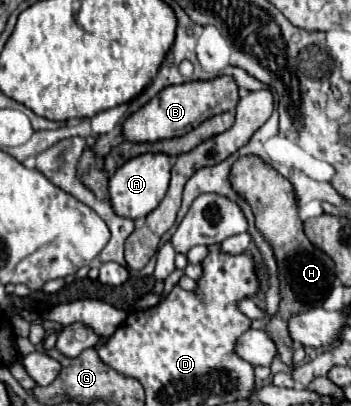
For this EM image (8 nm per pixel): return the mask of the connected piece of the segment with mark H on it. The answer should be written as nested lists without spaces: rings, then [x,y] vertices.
[[[248,155],[248,157],[236,159],[236,163],[230,167],[228,181],[232,189],[248,201],[254,213],[256,229],[260,231],[264,241],[274,251],[278,271],[280,271],[280,307],[278,307],[278,313],[268,321],[264,331],[268,333],[268,337],[272,337],[272,341],[276,341],[280,359],[290,365],[292,363],[292,347],[290,347],[292,339],[288,337],[286,323],[294,313],[320,307],[324,303],[324,297],[328,297],[332,283],[334,283],[334,265],[304,235],[302,221],[298,215],[298,207],[296,207],[294,189],[288,183],[288,179],[284,179],[278,171],[268,167],[260,157]]]

